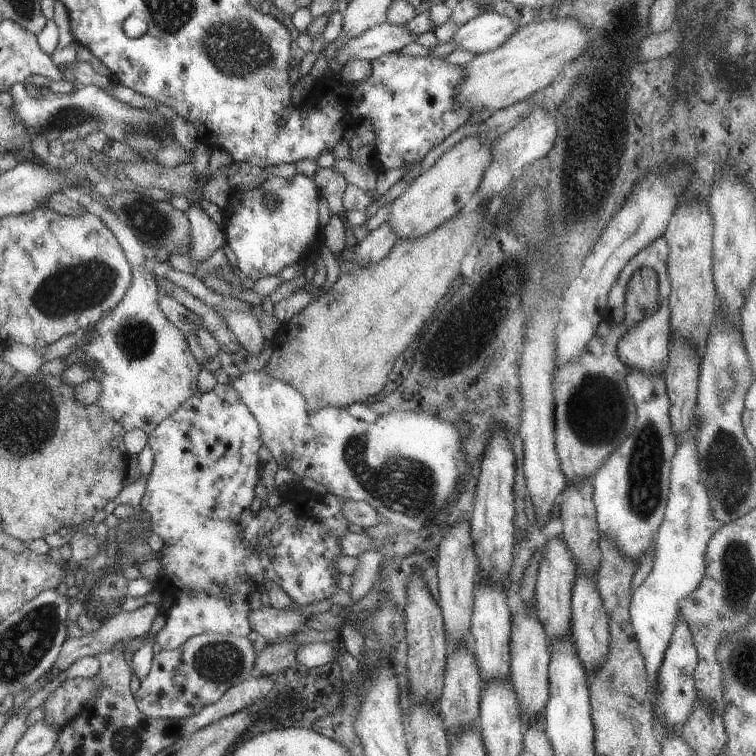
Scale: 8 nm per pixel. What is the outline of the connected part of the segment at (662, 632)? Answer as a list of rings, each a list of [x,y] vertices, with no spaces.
[[[695,422],[684,434],[671,459],[670,487],[663,520],[654,538],[652,567],[630,598],[630,623],[643,657],[648,692],[651,694],[656,689],[657,671],[675,628],[674,624],[678,620],[679,602],[699,584],[705,566],[703,553],[707,543],[713,533],[723,525],[712,517],[708,496],[700,480],[695,442],[697,425]]]

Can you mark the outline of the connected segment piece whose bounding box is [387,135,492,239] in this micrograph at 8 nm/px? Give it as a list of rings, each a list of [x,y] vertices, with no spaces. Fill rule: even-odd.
[[[477,135],[463,137],[434,164],[424,169],[407,186],[403,194],[390,204],[388,225],[397,238],[415,238],[431,232],[444,220],[459,214],[463,205],[480,186],[485,167],[490,164],[492,142],[482,141]]]

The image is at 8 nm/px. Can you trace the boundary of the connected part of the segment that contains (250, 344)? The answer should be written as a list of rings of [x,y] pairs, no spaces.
[[[219,311],[225,324],[234,334],[237,344],[250,356],[261,354],[265,339],[257,326],[257,319],[249,312]]]

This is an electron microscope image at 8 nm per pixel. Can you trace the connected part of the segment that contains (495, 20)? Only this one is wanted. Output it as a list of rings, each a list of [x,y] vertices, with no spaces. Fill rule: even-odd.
[[[488,10],[460,25],[451,41],[456,49],[467,50],[477,56],[501,46],[517,28],[513,20]]]

